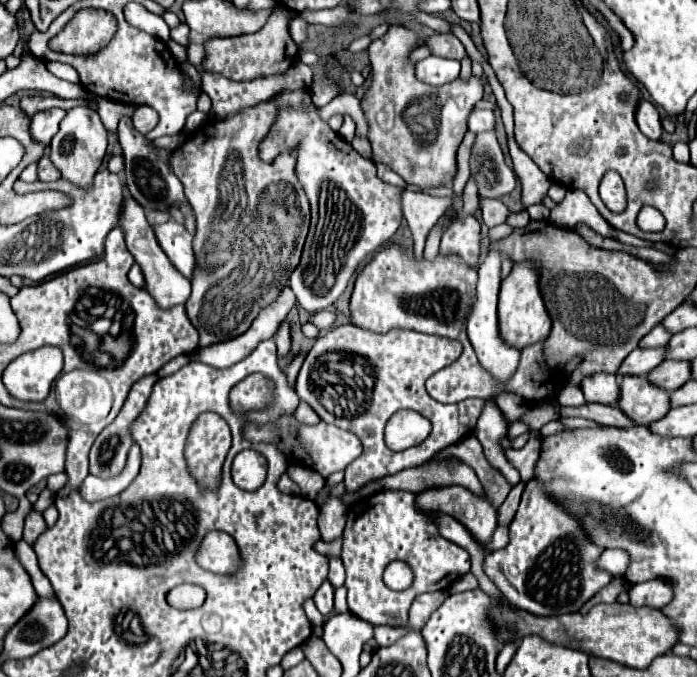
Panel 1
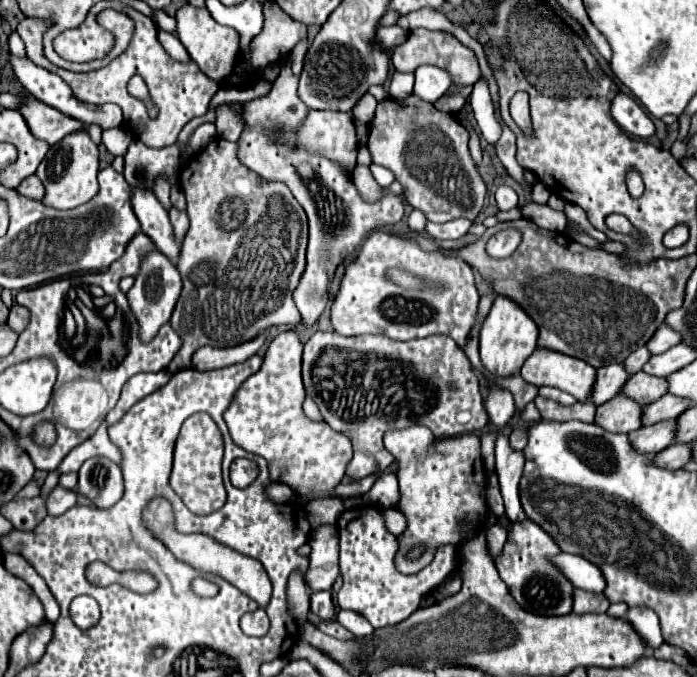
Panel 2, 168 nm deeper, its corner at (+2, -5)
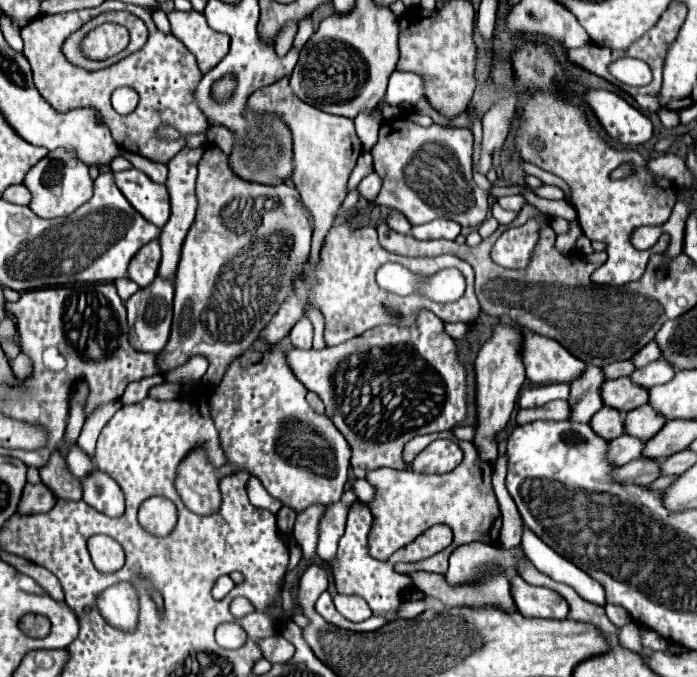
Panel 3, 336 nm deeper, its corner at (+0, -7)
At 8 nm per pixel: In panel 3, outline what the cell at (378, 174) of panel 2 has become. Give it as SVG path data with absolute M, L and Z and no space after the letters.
M371 172L367 174L361 182L359 182L359 190L363 192L363 196L373 202L377 198L377 194L381 192L381 186L383 186L383 178L377 174L377 172Z

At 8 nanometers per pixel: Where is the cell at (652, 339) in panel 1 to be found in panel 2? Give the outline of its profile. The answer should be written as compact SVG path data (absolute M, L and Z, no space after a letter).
M641 346L641 348L637 348L633 354L629 354L629 356L625 358L623 366L625 366L625 370L627 370L629 374L635 374L635 372L641 370L641 366L643 366L649 358L651 358L649 350L647 350L645 346Z

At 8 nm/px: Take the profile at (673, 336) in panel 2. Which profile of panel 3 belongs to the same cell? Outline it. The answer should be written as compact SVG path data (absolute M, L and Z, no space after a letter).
M653 340L641 352L637 352L637 356L633 356L633 362L637 364L637 368L641 368L641 366L645 366L657 358L661 358L661 350L659 350L659 344Z

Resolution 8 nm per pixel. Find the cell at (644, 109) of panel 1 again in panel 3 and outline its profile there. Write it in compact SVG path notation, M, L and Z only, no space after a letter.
M589 90L585 100L611 138L627 146L637 146L653 136L651 120L609 90Z

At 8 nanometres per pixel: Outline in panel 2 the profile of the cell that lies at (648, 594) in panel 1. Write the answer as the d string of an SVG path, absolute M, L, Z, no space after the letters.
M629 608L625 618L635 628L639 638L643 638L647 648L655 650L655 648L659 648L659 644L663 644L663 636L661 636L661 630L659 630L659 618L653 610Z

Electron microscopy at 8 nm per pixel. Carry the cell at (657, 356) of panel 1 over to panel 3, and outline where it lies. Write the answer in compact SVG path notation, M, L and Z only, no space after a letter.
M587 366L585 376L571 384L569 404L573 408L573 422L589 422L595 412L603 408L601 386L605 382L605 374L597 366Z

